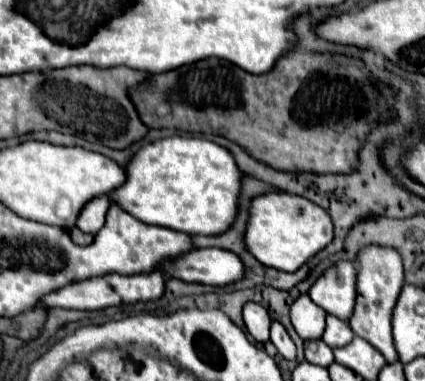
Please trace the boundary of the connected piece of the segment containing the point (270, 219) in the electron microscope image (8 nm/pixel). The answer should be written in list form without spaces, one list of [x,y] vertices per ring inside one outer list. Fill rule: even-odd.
[[[270,191],[250,201],[244,243],[256,261],[260,261],[264,267],[292,273],[318,251],[322,251],[330,241],[332,221],[328,219],[328,213],[308,199],[286,191]]]

